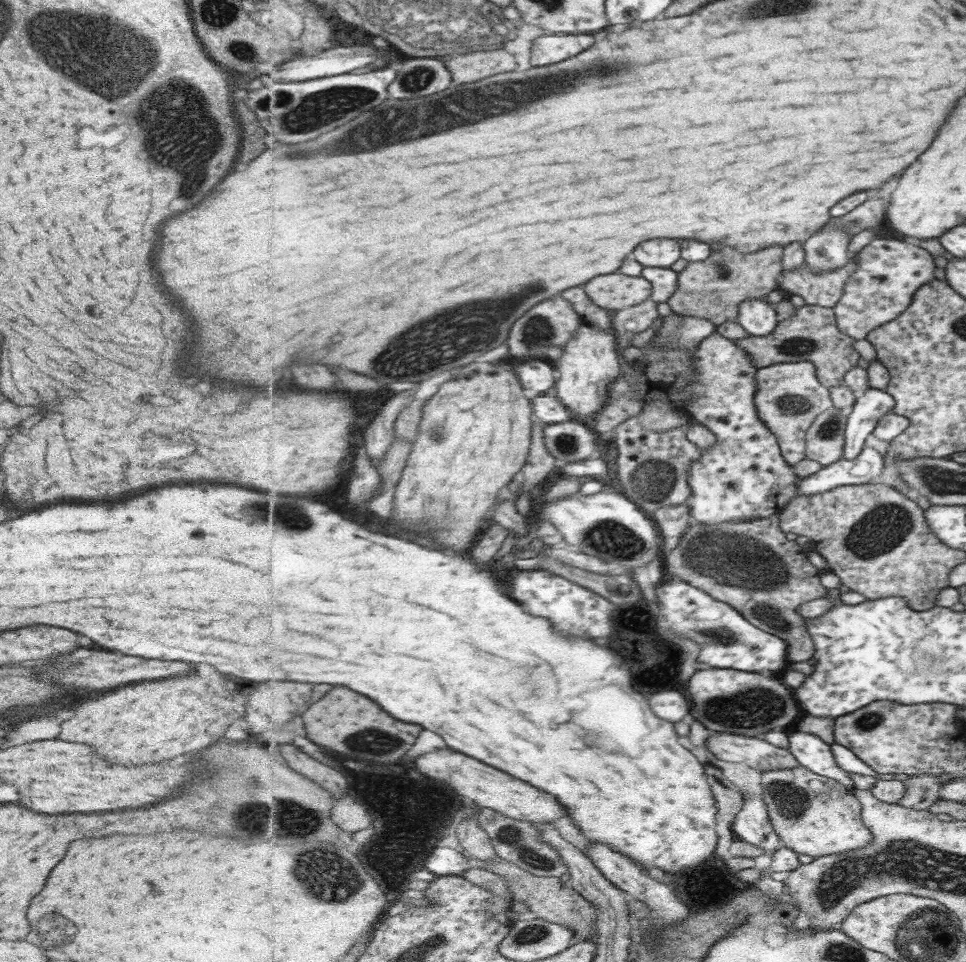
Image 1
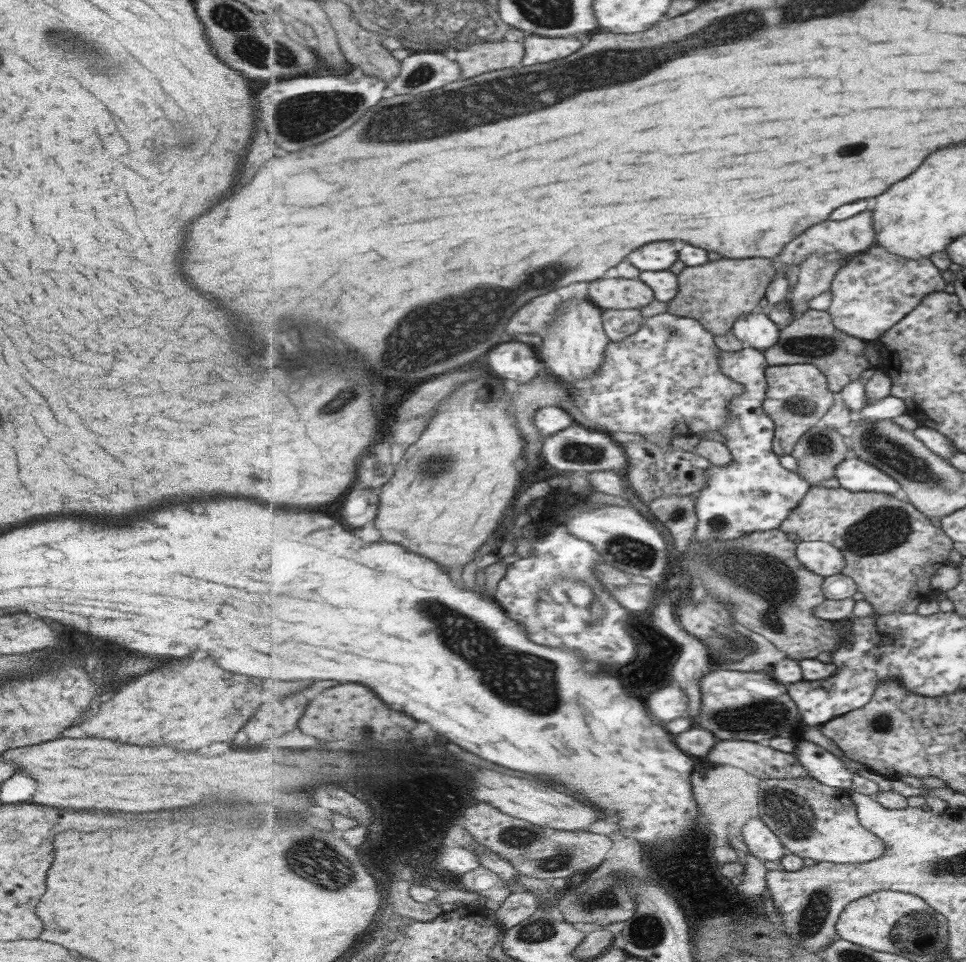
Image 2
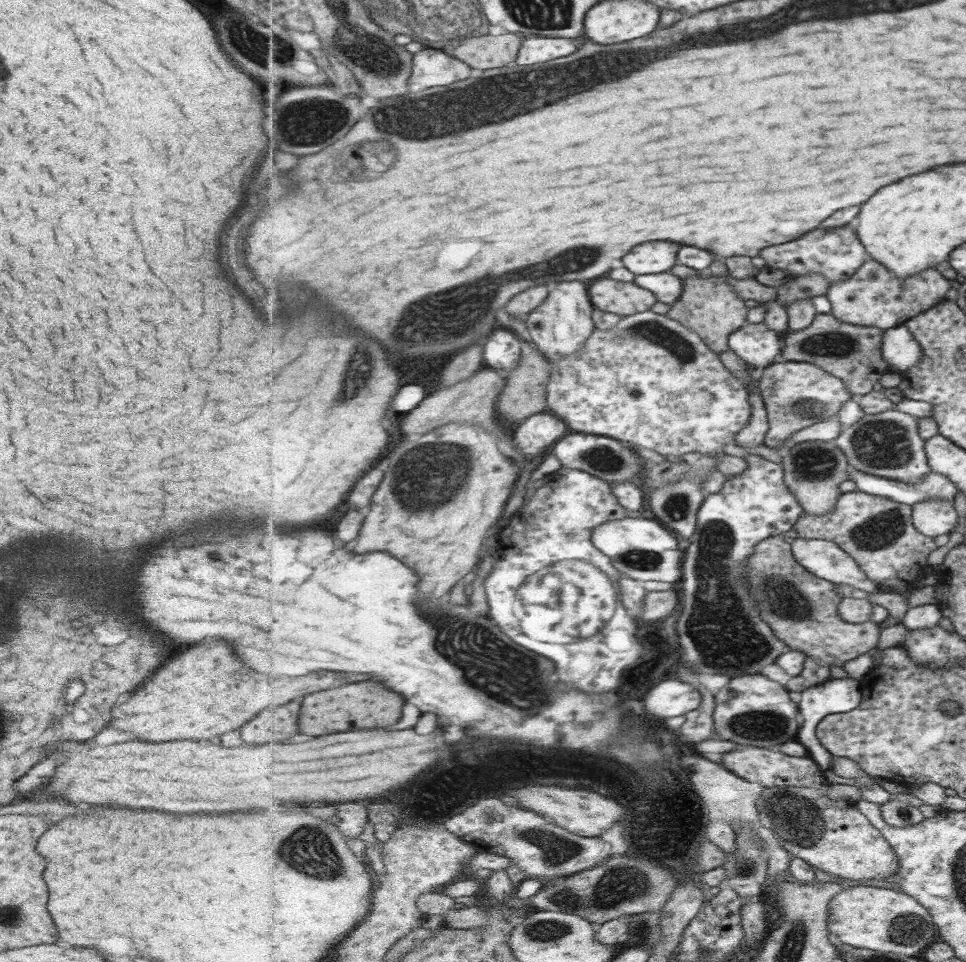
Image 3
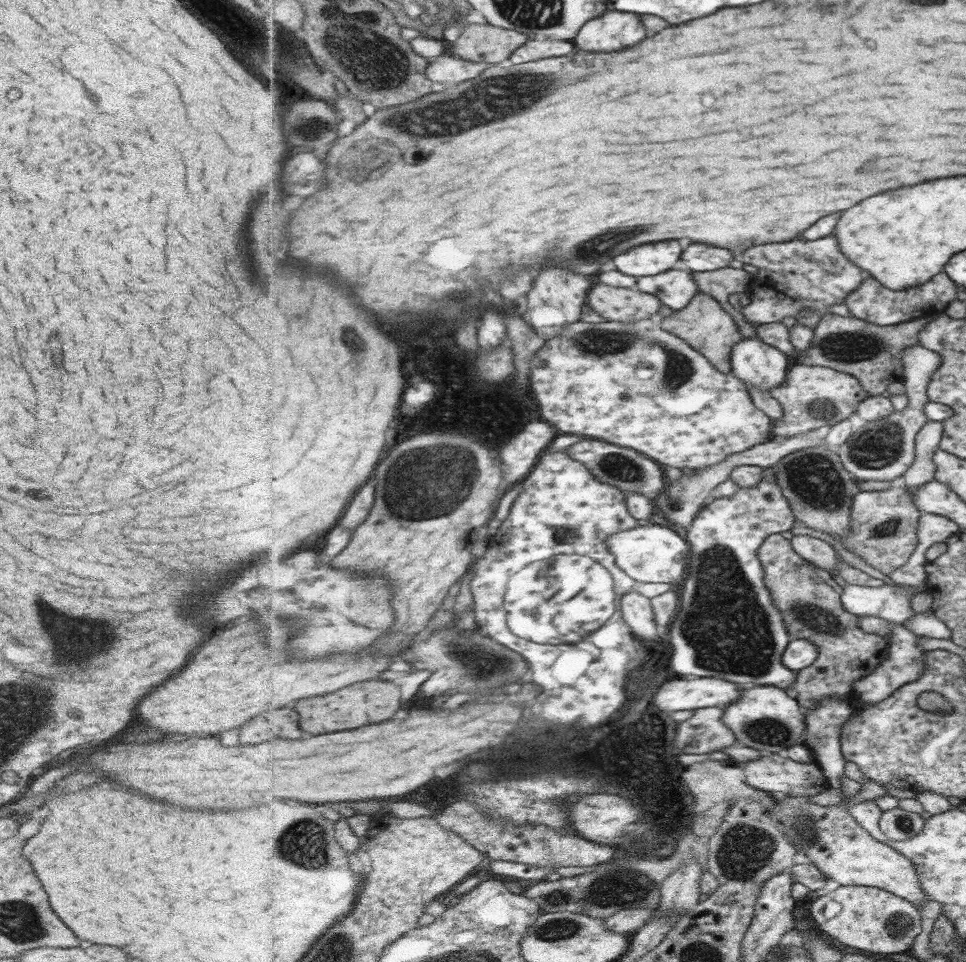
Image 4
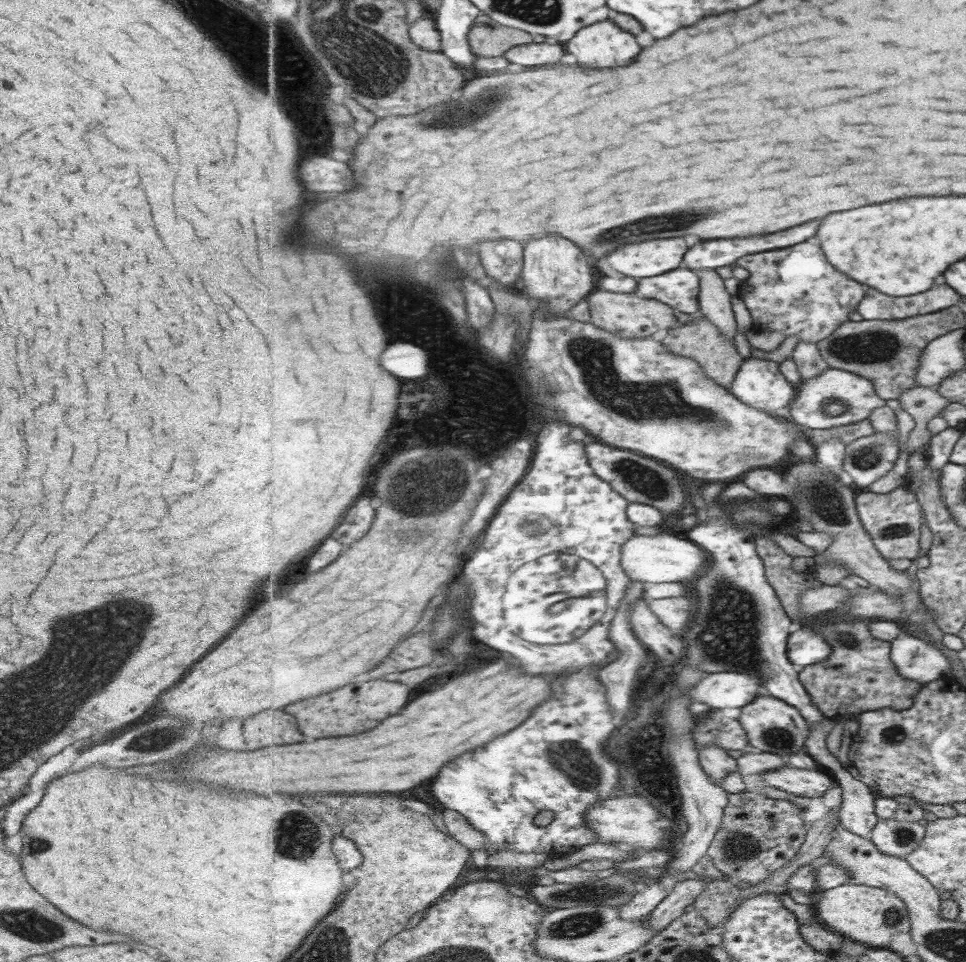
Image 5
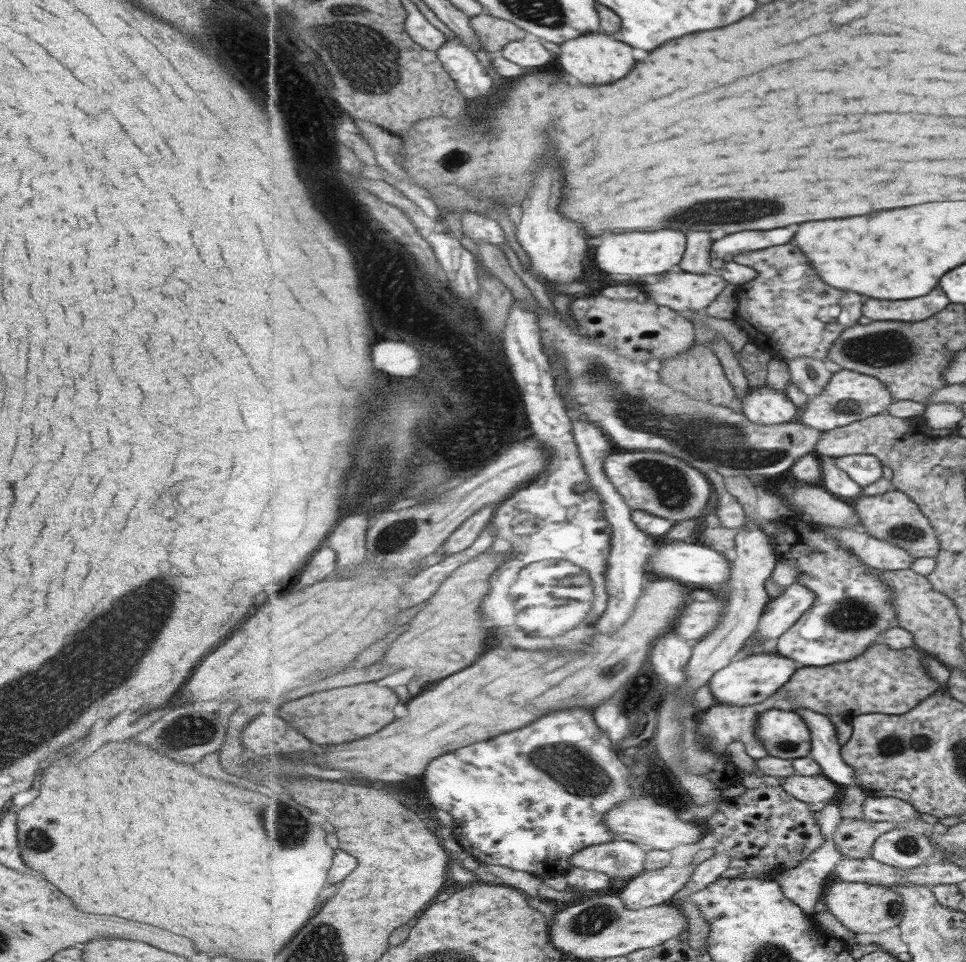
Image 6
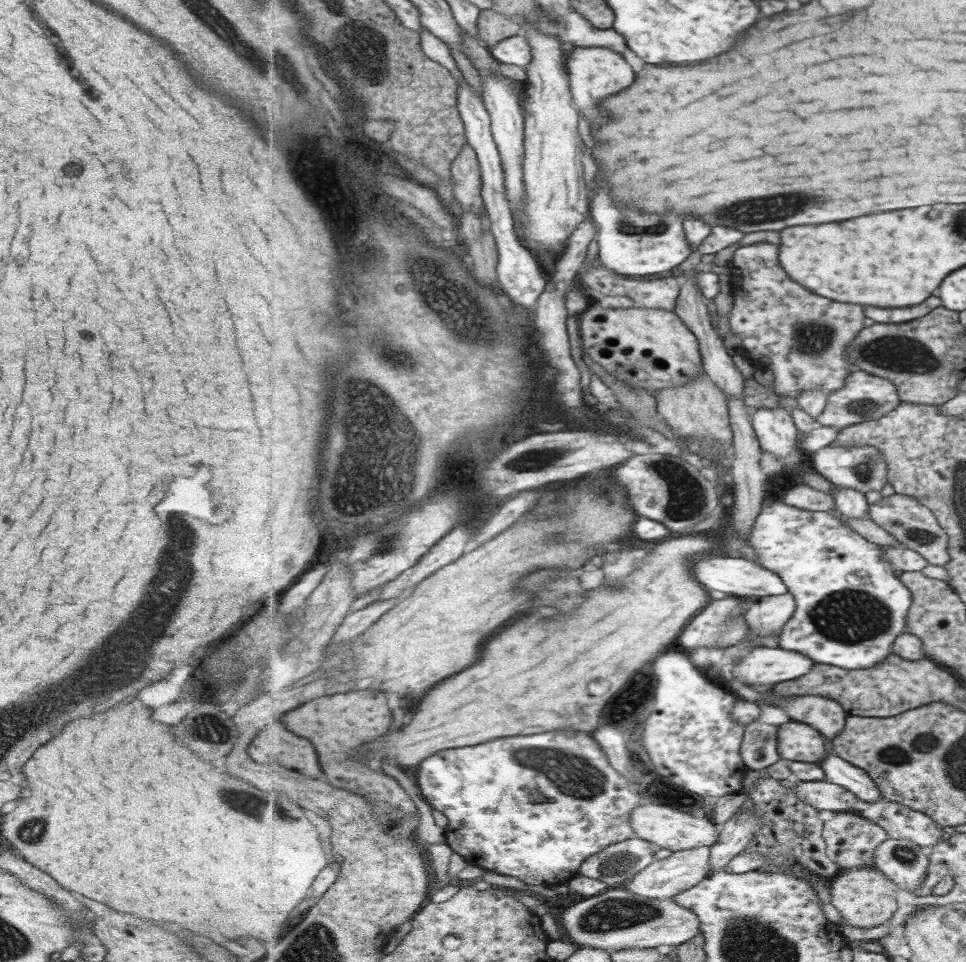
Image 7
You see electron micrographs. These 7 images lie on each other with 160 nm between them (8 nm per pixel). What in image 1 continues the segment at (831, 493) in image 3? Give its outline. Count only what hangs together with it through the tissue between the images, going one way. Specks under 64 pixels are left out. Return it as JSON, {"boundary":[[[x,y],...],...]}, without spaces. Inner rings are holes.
{"boundary":[[[831,407],[820,414],[806,436],[807,454],[823,467],[845,459],[846,428],[850,414]]]}

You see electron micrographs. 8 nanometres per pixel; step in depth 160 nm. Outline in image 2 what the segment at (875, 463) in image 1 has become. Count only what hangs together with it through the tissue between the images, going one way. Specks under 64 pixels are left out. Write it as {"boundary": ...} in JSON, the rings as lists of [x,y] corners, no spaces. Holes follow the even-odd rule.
{"boundary":[[[852,455],[838,466],[836,479],[841,487],[855,492],[882,492],[895,496],[903,489],[892,476],[874,464]]]}

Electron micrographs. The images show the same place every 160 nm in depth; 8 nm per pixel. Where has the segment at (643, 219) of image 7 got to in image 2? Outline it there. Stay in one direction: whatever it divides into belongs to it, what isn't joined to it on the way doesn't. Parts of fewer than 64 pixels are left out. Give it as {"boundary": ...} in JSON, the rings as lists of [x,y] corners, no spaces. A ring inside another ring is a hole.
{"boundary":[[[655,242],[643,246],[643,250],[635,250],[629,260],[641,270],[669,270],[677,260],[685,242]]]}

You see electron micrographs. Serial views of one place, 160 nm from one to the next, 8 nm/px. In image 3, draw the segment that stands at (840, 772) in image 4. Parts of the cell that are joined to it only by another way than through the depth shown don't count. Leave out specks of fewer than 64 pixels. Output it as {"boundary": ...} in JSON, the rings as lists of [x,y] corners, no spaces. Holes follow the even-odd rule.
{"boundary":[[[852,677],[829,679],[827,682],[819,684],[819,686],[809,687],[801,693],[801,699],[798,703],[801,728],[797,740],[808,748],[812,760],[815,760],[824,771],[833,768],[833,754],[818,739],[818,726],[831,714],[850,713],[855,710],[861,704],[861,698],[863,698],[863,694],[861,694],[859,679],[853,679]]]}

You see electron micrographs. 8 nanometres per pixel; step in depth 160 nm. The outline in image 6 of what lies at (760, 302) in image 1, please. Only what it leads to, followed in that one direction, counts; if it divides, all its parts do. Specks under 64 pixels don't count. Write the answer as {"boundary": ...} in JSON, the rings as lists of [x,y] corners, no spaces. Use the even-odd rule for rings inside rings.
{"boundary":[[[767,385],[750,388],[742,398],[742,407],[754,423],[762,425],[797,422],[801,412],[787,392]]]}

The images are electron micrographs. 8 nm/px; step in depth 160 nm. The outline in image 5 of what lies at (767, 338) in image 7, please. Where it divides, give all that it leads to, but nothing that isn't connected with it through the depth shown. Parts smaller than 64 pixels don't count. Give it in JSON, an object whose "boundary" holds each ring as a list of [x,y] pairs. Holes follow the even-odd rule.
{"boundary":[[[815,242],[751,254],[739,258],[736,264],[751,273],[746,282],[753,290],[743,290],[743,301],[751,314],[752,324],[783,331],[787,336],[797,335],[798,342],[818,343],[830,337],[843,323],[851,320],[851,313],[858,310],[857,306],[867,294],[863,284],[835,270]]]}

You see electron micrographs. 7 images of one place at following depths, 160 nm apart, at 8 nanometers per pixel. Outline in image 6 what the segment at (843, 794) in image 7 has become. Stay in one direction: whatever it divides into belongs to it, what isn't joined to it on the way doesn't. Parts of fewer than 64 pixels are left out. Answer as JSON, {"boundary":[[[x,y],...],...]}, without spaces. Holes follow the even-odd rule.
{"boundary":[[[797,774],[781,780],[781,786],[795,798],[809,804],[823,802],[827,805],[831,801],[839,802],[841,796],[840,785],[824,775],[811,777]]]}

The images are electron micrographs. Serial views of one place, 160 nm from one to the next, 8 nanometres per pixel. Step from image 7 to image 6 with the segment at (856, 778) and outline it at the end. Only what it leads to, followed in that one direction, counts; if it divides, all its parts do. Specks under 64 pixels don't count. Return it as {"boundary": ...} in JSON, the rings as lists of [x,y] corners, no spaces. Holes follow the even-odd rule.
{"boundary":[[[799,708],[798,714],[805,720],[811,730],[811,735],[813,735],[812,750],[809,757],[821,766],[823,775],[832,781],[836,781],[839,785],[857,785],[859,787],[860,784],[856,781],[857,771],[845,763],[842,756],[843,745],[839,742],[837,730],[835,730],[830,718],[827,718],[825,714],[819,714],[805,708]]]}

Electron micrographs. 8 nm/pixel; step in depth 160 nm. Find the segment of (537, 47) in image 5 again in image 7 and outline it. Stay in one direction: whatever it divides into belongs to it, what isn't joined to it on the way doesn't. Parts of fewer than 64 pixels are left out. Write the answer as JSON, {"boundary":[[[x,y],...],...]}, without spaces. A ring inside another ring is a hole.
{"boundary":[[[525,34],[502,40],[491,47],[492,55],[500,62],[528,67],[534,60],[534,50]]]}

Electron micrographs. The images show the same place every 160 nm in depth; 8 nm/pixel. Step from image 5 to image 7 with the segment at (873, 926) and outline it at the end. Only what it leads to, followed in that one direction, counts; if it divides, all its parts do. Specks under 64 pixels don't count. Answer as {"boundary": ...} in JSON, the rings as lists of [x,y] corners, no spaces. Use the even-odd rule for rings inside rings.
{"boundary":[[[874,866],[842,871],[831,883],[831,904],[846,924],[859,928],[881,926],[897,912],[897,889],[900,887]]]}

